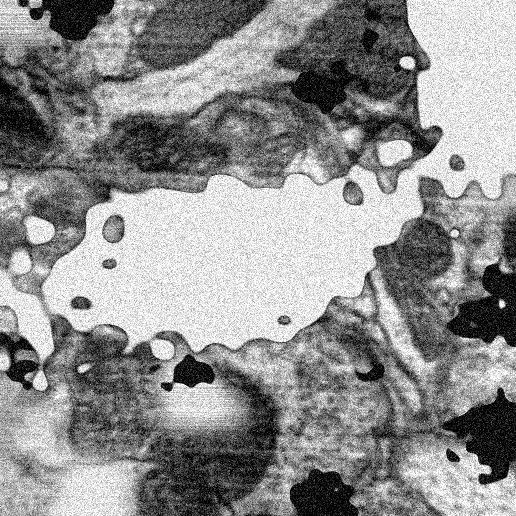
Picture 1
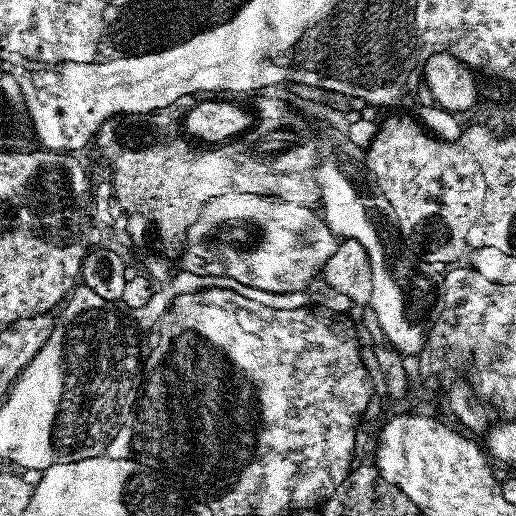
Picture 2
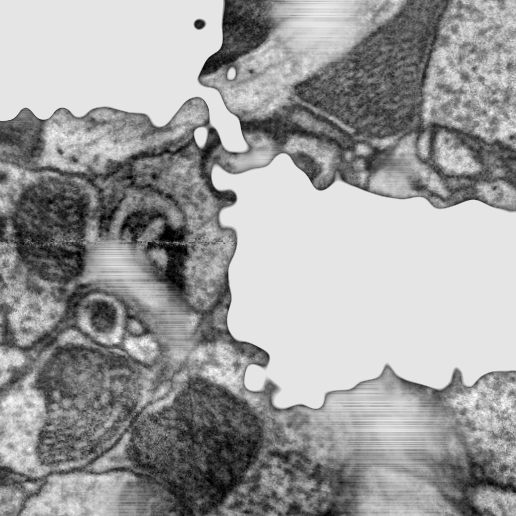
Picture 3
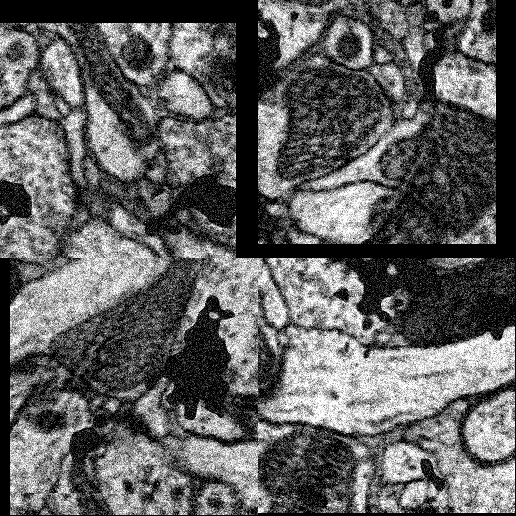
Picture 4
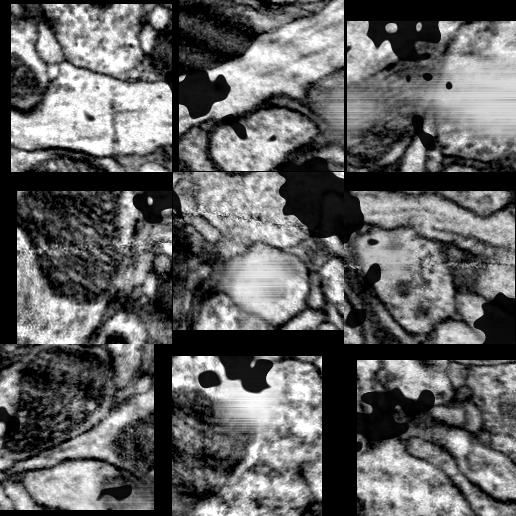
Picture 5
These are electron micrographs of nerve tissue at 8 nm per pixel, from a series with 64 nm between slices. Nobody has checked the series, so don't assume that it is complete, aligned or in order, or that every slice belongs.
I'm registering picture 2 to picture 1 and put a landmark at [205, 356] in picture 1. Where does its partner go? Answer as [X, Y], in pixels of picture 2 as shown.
[174, 320]

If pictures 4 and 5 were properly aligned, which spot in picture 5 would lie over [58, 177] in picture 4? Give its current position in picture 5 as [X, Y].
[315, 419]

